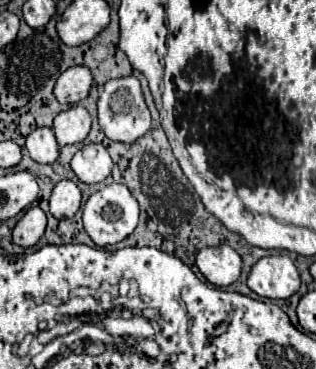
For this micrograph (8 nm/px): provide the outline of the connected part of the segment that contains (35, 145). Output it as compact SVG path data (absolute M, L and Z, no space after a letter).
M47 127L31 131L25 139L25 149L27 149L29 157L37 163L55 163L59 157L55 135Z

